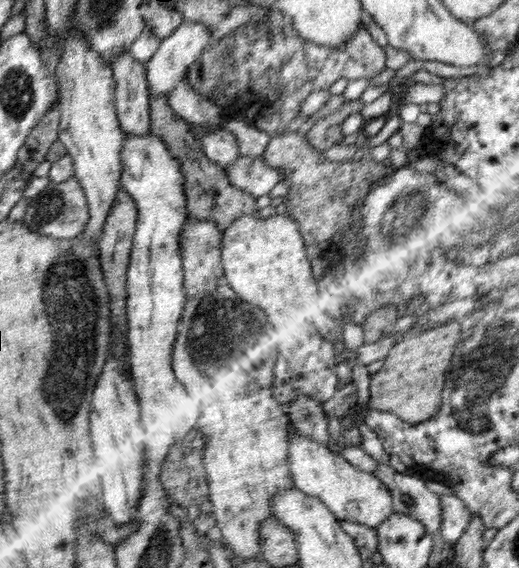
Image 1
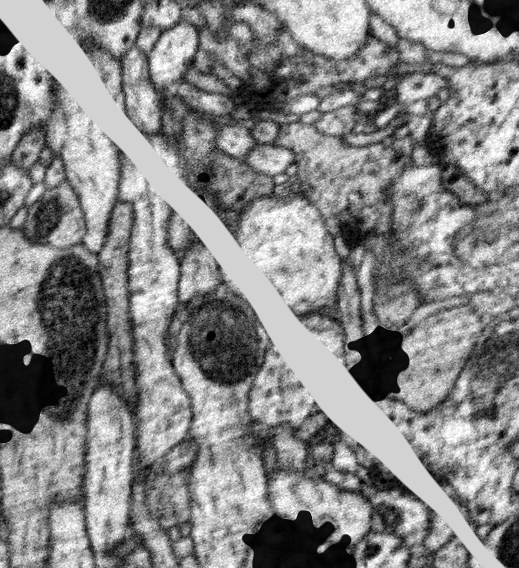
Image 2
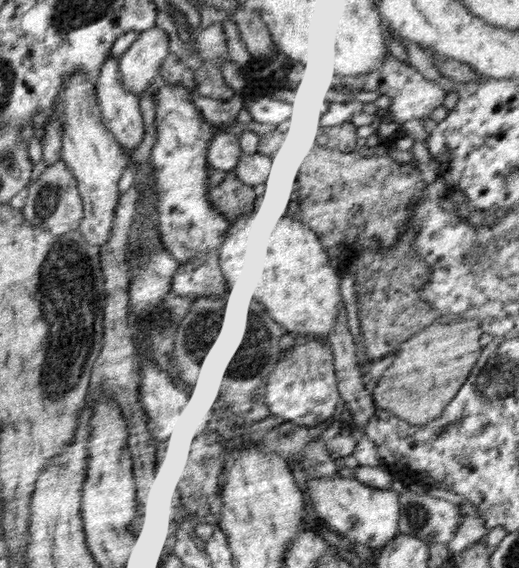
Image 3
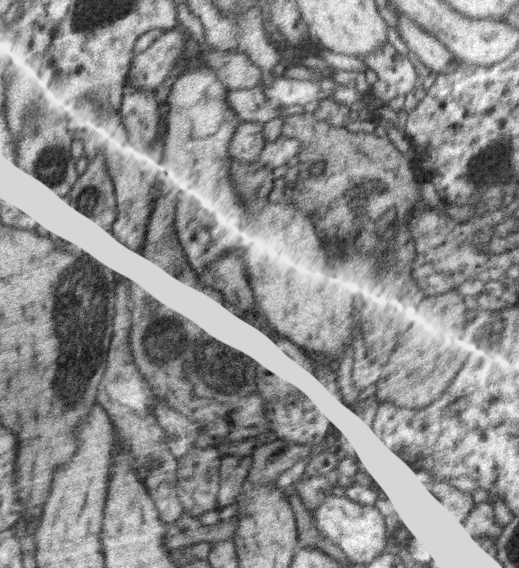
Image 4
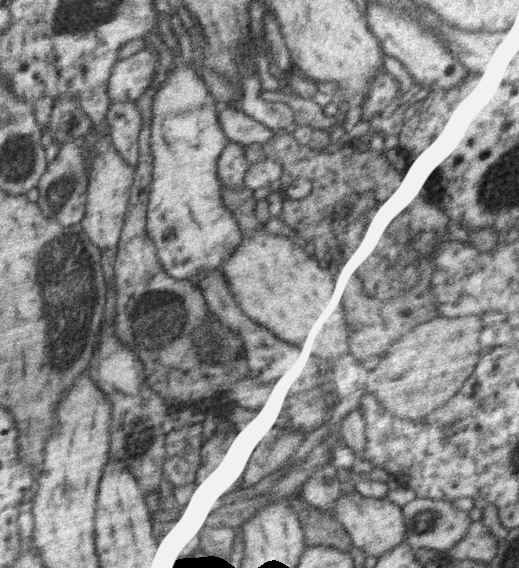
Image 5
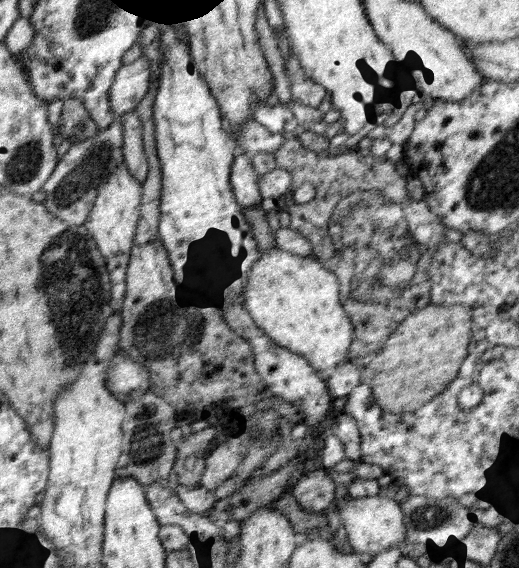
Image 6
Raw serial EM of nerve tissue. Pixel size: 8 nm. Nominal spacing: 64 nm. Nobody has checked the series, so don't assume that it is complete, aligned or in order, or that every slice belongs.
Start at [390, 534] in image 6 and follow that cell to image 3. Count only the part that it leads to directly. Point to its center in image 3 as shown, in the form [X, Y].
[369, 515]

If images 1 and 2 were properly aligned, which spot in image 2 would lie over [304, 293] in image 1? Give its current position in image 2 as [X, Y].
[325, 265]

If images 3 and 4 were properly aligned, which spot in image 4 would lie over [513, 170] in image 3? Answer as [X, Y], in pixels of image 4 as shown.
[486, 157]

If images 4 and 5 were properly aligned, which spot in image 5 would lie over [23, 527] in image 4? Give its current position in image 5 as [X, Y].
[24, 507]

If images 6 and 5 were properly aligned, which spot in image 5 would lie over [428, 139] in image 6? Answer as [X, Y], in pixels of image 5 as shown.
[421, 134]

